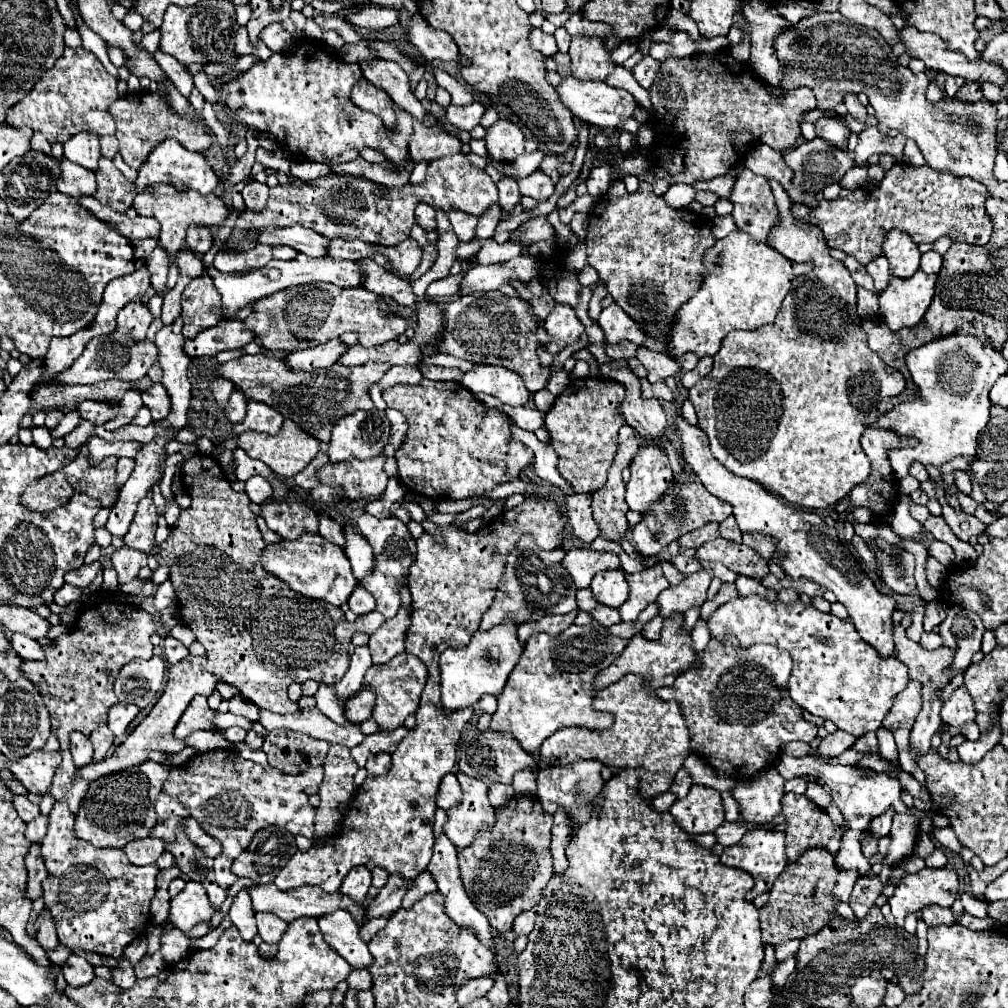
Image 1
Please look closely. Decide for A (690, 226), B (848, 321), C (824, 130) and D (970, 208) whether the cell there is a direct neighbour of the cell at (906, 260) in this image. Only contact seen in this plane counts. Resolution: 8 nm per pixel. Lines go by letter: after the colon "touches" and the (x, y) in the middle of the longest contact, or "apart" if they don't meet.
A: apart
B: apart
C: apart
D: touches (900, 229)

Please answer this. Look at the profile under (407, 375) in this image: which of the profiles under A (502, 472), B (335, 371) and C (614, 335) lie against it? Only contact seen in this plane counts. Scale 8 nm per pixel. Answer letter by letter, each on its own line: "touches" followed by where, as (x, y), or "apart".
A: touches (404, 384)
B: touches (384, 374)
C: apart

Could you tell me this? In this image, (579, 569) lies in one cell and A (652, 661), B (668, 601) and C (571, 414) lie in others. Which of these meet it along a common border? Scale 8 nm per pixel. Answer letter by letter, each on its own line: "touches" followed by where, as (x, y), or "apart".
A: apart
B: apart
C: apart

